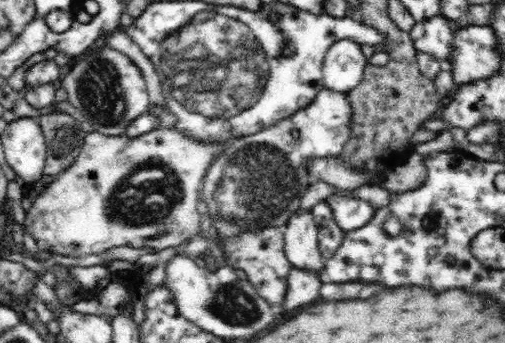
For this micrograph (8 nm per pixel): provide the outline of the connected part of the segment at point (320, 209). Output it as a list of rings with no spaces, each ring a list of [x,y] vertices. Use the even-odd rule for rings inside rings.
[[[318,202],[311,210],[317,226],[319,226],[317,239],[321,256],[324,260],[328,260],[340,248],[345,231],[336,225],[328,202]]]

